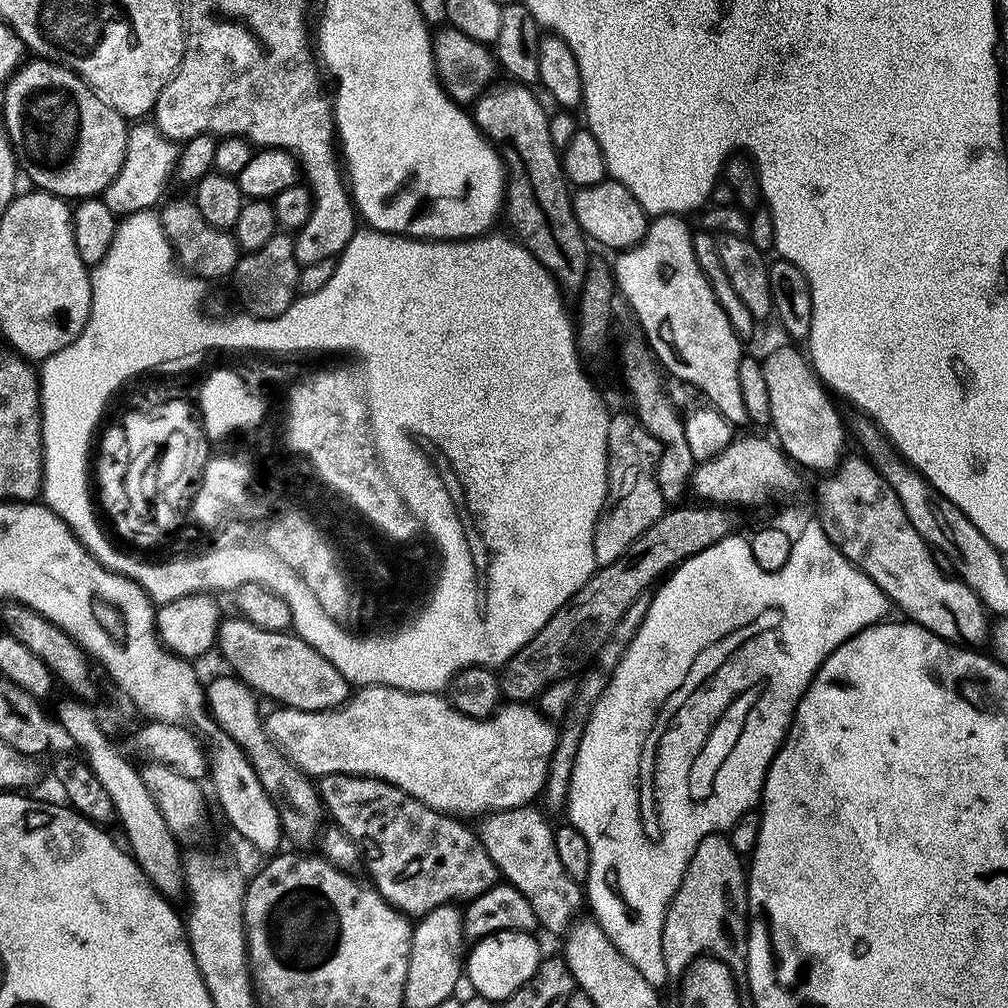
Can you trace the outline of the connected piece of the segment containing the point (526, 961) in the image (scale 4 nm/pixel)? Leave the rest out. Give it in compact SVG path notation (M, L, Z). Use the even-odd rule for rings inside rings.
M495 932L475 941L466 956L466 980L472 983L471 991L493 1002L514 994L540 965L542 951L534 937L532 932Z

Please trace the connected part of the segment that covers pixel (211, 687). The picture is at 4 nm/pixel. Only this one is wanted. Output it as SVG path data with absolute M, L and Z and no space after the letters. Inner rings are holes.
M232 674L218 676L205 687L205 701L209 712L219 722L221 728L233 741L244 750L245 756L252 763L260 785L269 796L277 797L278 790L284 790L282 798L286 805L281 805L280 823L281 833L285 839L290 838L293 847L307 849L311 841L317 839L324 819L324 807L320 802L319 791L315 784L277 747L268 733L267 725L260 714L259 697L239 677Z

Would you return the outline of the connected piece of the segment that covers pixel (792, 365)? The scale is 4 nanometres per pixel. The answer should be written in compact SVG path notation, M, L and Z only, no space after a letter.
M788 344L774 349L762 360L762 375L766 378L770 397L770 428L776 431L779 447L793 464L827 474L840 463L846 452L844 420L836 409L833 393L813 368L811 359L801 349L800 353L791 348L796 346Z

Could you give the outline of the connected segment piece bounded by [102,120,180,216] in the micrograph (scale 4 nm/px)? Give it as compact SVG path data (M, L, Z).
M146 120L135 123L128 132L126 158L123 159L122 170L102 194L102 199L110 206L112 212L124 216L129 212L153 209L175 169L179 149L179 145L163 135L155 123Z

